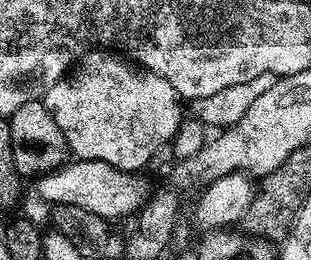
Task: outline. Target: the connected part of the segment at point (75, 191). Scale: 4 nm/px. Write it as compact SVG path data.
M70 160L64 166L50 174L40 175L36 179L37 194L43 201L53 206L71 204L95 212L108 220L136 215L150 197L151 189L141 179L140 173L132 170L120 170L106 162L95 160Z

